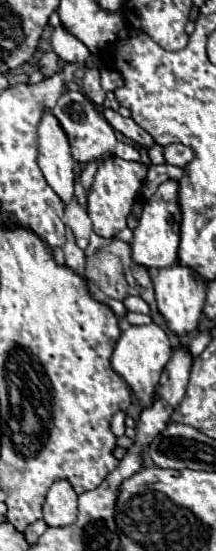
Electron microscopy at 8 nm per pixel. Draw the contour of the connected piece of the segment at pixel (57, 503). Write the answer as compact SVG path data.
M64 479L56 481L44 501L44 521L48 527L66 527L76 521L76 493Z

